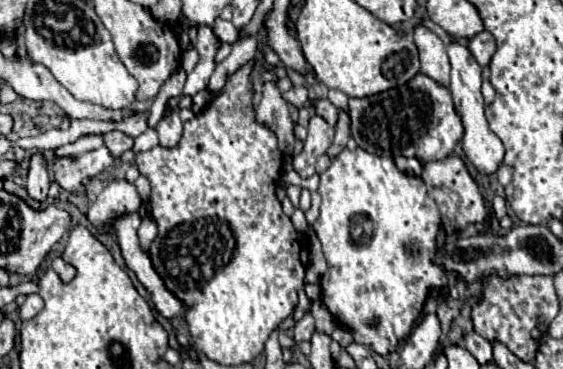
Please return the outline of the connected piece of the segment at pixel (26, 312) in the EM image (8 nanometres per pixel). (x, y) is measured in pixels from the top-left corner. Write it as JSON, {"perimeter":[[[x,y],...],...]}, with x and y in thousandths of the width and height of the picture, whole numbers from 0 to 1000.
{"perimeter":[[[50,799],[46,810],[43,810],[43,821],[36,827],[36,864],[39,870],[46,870],[46,864],[57,864],[60,854],[67,854],[67,843],[75,837],[75,827],[78,827],[78,816],[75,816],[75,805],[71,799]]]}

